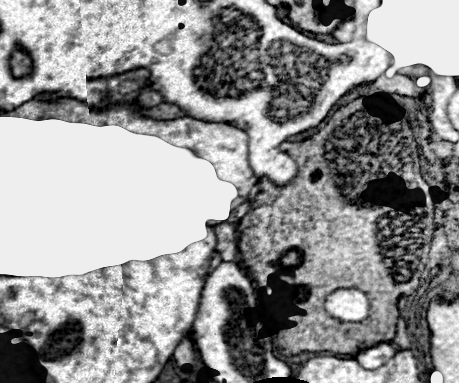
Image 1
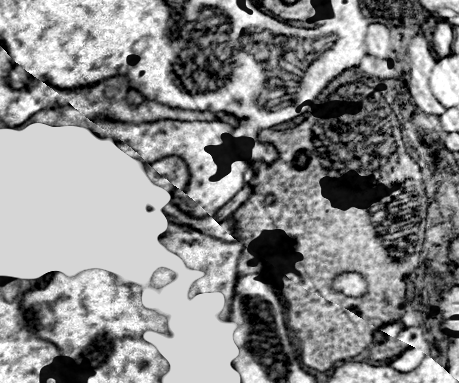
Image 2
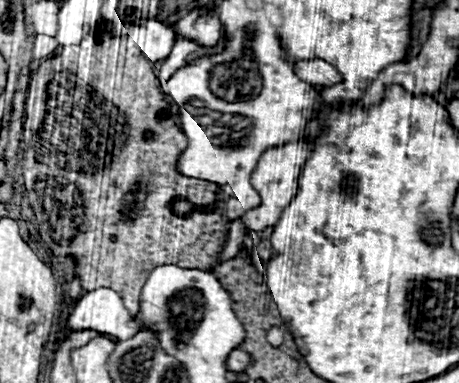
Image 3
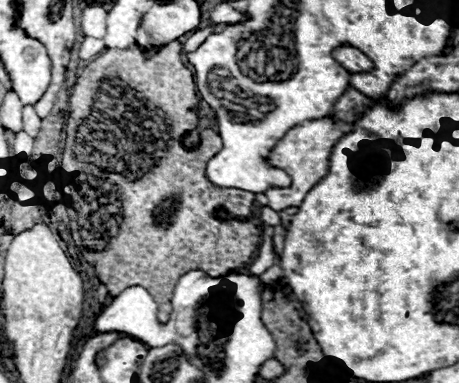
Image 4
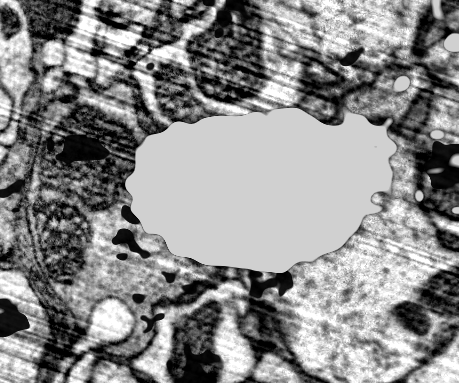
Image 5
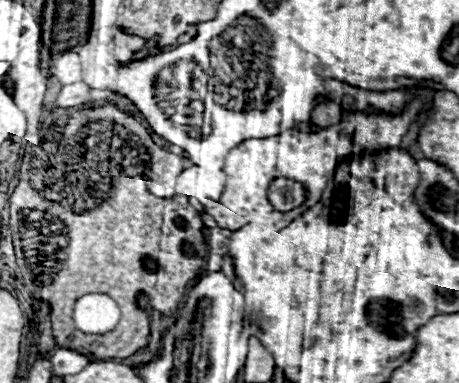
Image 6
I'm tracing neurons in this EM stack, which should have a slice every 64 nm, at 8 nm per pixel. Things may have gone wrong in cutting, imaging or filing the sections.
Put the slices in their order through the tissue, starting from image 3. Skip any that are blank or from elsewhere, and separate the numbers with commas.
3, 4, 5, 6, 1, 2

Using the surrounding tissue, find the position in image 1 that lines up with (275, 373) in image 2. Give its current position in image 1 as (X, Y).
(242, 362)

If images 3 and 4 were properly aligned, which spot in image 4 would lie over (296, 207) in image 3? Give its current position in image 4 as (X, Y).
(321, 188)

